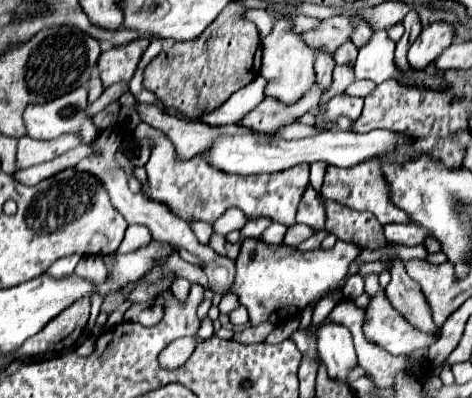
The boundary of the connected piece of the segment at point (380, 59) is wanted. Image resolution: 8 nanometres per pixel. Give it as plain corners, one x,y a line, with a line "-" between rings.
386,29
376,31
374,37
368,41
368,45
364,45
358,51
358,59
356,59
356,65
354,65
356,79
372,79
374,83
382,83
390,77
402,77
402,75
398,75
398,69
394,69
394,45
396,43
388,37

